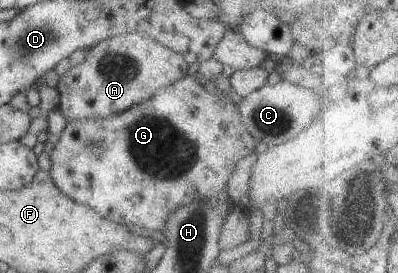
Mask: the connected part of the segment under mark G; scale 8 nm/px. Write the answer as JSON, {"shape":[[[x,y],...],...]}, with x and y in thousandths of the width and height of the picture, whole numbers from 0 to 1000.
{"shape":[[[490,278],[457,282],[450,297],[442,297],[422,315],[405,322],[397,341],[352,377],[352,385],[337,385],[327,399],[317,399],[304,414],[281,421],[266,421],[266,429],[251,429],[246,436],[206,436],[206,443],[168,443],[166,462],[156,473],[156,484],[143,498],[143,520],[136,524],[131,553],[126,553],[123,582],[128,612],[123,623],[126,652],[141,678],[148,700],[156,700],[158,714],[166,714],[171,729],[226,758],[236,773],[246,773],[246,788],[266,810],[286,810],[286,817],[307,817],[307,824],[327,824],[369,842],[392,842],[399,850],[410,842],[410,824],[417,824],[417,795],[422,780],[432,780],[442,758],[457,758],[467,744],[482,740],[482,729],[568,729],[570,714],[570,670],[573,656],[583,648],[583,626],[593,619],[593,597],[623,575],[628,560],[641,557],[641,531],[646,520],[623,491],[623,480],[608,458],[603,443],[603,421],[598,421],[595,385],[588,385],[568,344],[543,333],[528,341],[497,304],[497,289]]]}

